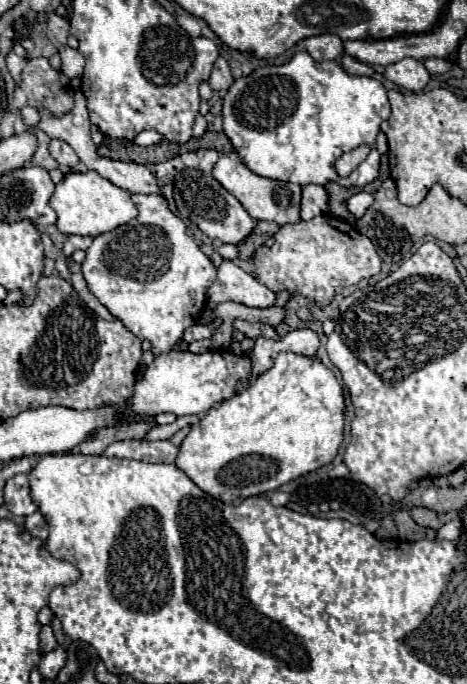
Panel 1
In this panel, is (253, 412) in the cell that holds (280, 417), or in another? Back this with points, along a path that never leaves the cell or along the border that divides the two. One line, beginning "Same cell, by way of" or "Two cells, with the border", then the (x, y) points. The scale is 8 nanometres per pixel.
Same cell, by way of (250, 428), (250, 418)

